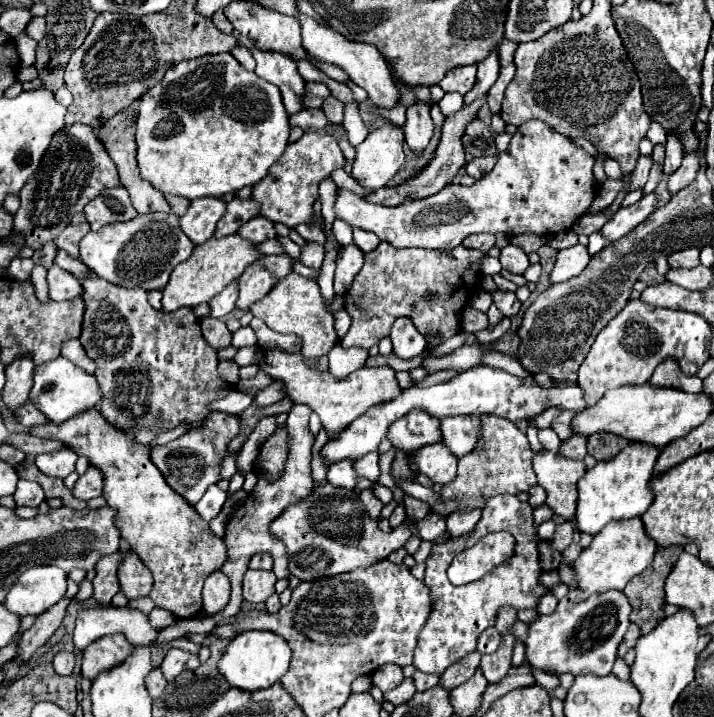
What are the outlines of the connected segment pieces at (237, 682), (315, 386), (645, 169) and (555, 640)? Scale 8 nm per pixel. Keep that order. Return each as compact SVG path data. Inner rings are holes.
M250 630L230 640L218 668L226 676L230 686L254 692L254 690L276 684L288 672L290 660L292 660L292 650L282 636L270 630Z
M280 350L266 352L262 370L272 378L276 376L278 380L288 380L288 396L296 404L308 404L322 420L322 426L332 432L340 432L344 424L350 424L356 420L356 416L364 414L372 404L380 404L380 400L392 400L396 398L402 390L396 380L396 372L390 366L378 366L378 368L360 368L352 372L348 378L338 380L330 372L318 374L306 368L302 354L288 354Z
M650 154L650 156L640 156L640 158L638 158L638 164L636 164L636 168L634 168L634 178L632 178L630 190L642 188L642 186L646 184L646 178L648 178L648 172L650 172L652 164L654 164L652 154Z
M572 588L568 592L568 596L558 602L558 608L554 610L554 614L538 616L538 620L528 626L528 638L524 642L528 664L532 664L534 668L540 668L544 672L550 672L550 674L570 672L576 676L578 672L592 672L592 674L604 676L604 674L612 672L612 664L616 660L618 646L620 646L620 642L622 642L622 638L630 626L632 604L626 598L626 594L620 590L608 590L608 592L592 594L586 600L578 600L578 596L580 596L580 588Z

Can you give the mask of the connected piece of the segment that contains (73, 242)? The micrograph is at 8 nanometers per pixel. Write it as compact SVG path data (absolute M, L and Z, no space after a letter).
M80 222L80 224L68 224L66 228L64 228L64 232L54 240L54 244L58 246L58 248L62 248L62 250L66 250L72 258L76 258L76 260L80 260L80 252L78 252L78 242L80 242L80 238L84 236L84 234L88 234L90 232L90 226L88 226L88 222Z

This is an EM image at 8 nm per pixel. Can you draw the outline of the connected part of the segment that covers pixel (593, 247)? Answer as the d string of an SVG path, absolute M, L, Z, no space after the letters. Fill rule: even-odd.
M600 230L598 232L592 232L590 236L588 236L588 252L594 256L596 252L600 252L604 246L606 246L606 238L600 234Z

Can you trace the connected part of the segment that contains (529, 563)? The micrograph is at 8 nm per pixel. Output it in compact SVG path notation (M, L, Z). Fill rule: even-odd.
M510 494L494 496L492 500L488 500L486 508L482 510L480 522L471 533L434 545L426 560L424 584L432 592L434 610L432 610L432 616L428 618L428 624L424 624L420 632L420 640L414 652L414 666L420 672L440 676L448 666L456 664L458 660L462 660L464 656L476 650L478 636L486 628L496 624L496 616L500 608L504 606L512 606L516 610L536 608L538 600L550 592L550 588L540 584L542 572L544 570L540 566L540 538L536 536L532 506L528 502L520 502L516 496L510 496ZM500 530L512 532L512 536L516 538L514 556L508 558L502 566L494 568L484 578L480 578L478 582L470 582L466 586L452 586L446 576L446 570L454 556L462 552L470 541L474 540L472 538L482 538L490 532L500 532Z

